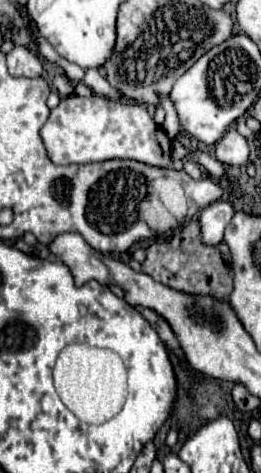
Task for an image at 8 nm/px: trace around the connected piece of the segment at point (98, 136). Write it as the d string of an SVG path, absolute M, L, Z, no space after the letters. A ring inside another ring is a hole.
M70 95L52 109L50 119L40 131L48 157L58 165L70 163L98 163L108 159L132 159L152 167L168 169L170 159L170 139L164 135L162 127L154 123L144 105L114 101L108 97L78 97Z

